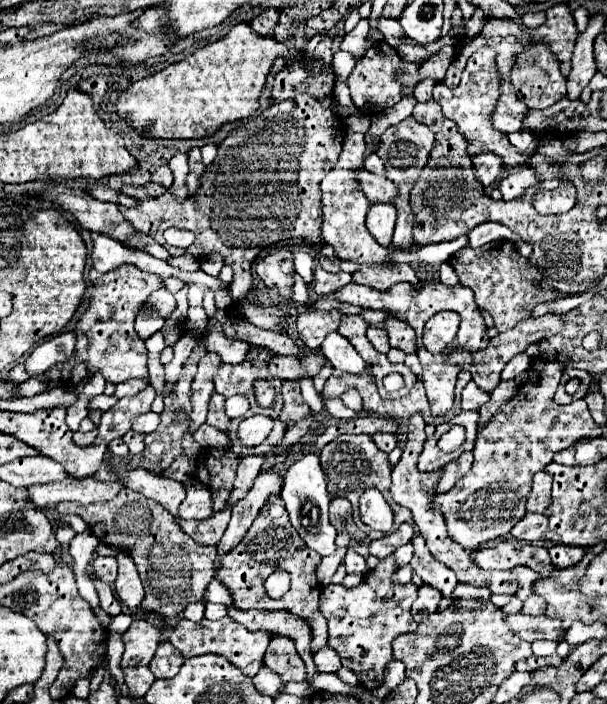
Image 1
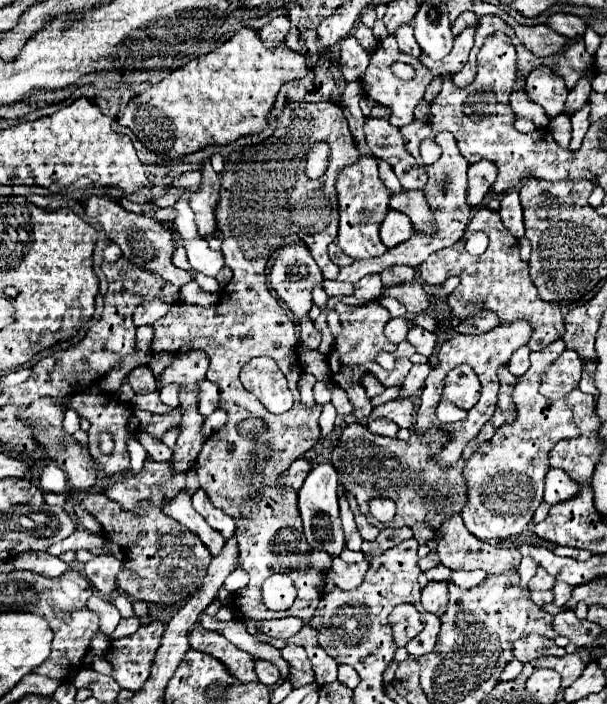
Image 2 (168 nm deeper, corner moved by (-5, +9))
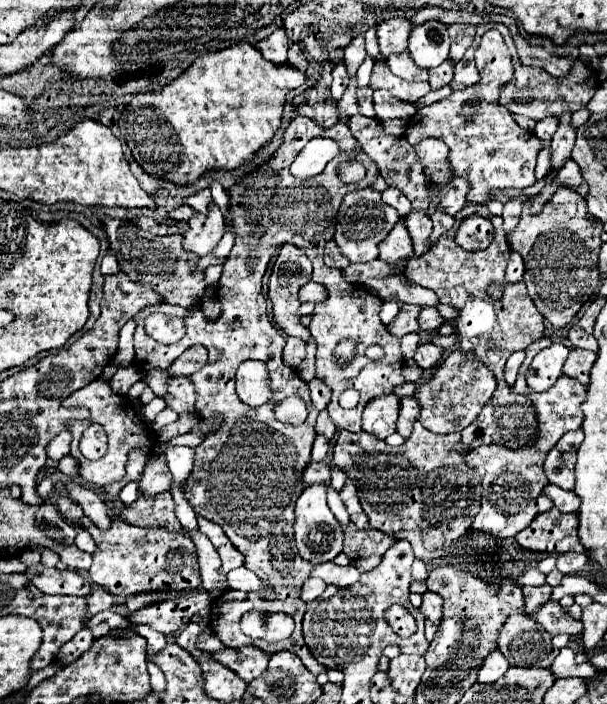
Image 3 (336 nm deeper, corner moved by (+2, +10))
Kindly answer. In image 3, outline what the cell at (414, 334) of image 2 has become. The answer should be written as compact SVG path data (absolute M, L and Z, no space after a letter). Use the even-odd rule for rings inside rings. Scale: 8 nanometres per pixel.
M433 343L419 345L419 349L417 349L417 353L415 353L415 361L417 361L417 365L419 365L423 371L429 371L429 369L437 367L439 361L441 361L441 357L443 357L443 349L437 347L437 345L433 345Z

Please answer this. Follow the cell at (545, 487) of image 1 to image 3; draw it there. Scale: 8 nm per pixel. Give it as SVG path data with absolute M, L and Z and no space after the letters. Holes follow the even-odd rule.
M547 485L543 491L549 493L549 497L555 503L555 509L559 509L561 513L577 513L579 497L573 491L563 491L557 485Z

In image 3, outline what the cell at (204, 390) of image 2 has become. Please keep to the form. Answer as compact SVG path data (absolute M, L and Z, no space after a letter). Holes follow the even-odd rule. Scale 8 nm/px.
M169 377L167 393L163 395L163 399L177 413L193 413L195 411L193 383L187 377Z

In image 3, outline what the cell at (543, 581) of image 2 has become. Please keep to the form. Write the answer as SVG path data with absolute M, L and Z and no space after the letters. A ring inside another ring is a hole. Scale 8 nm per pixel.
M543 585L543 587L523 587L523 601L525 601L525 613L537 613L537 609L541 605L545 605L551 597L551 587Z

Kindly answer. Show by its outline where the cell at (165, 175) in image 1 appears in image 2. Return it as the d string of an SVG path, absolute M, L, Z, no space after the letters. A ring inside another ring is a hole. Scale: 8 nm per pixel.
M184 172L178 178L174 178L172 184L174 186L182 186L182 188L198 190L198 186L200 186L200 172Z

